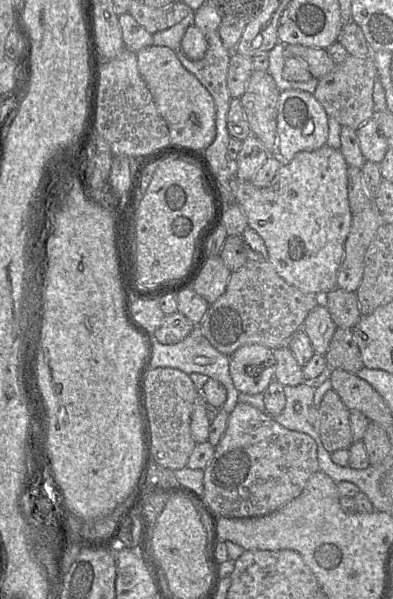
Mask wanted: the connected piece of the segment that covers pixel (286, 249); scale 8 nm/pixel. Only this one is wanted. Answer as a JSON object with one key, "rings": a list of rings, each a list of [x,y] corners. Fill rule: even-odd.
{"rings":[[[325,144],[322,147],[320,147],[319,149],[316,149],[316,150],[298,152],[291,161],[283,162],[281,167],[278,169],[276,175],[274,176],[273,180],[271,181],[271,183],[266,187],[258,188],[258,187],[254,186],[251,183],[251,181],[246,181],[246,180],[239,179],[235,175],[234,175],[234,177],[232,177],[232,180],[231,180],[231,198],[232,198],[233,201],[229,201],[229,202],[236,202],[241,206],[244,214],[247,217],[248,226],[250,228],[254,229],[262,237],[262,239],[265,243],[265,246],[267,248],[267,251],[268,251],[268,261],[273,265],[276,272],[288,284],[294,286],[295,288],[297,288],[301,292],[311,293],[311,294],[316,294],[316,295],[325,295],[326,293],[333,290],[334,288],[337,288],[337,275],[338,275],[342,260],[344,258],[345,242],[346,242],[347,236],[349,234],[351,224],[352,224],[352,219],[353,219],[352,210],[350,208],[349,201],[348,201],[348,187],[347,187],[347,170],[348,170],[348,167],[349,166],[347,165],[340,149],[335,149],[335,148],[332,148],[332,147],[328,146],[327,144]]]}

